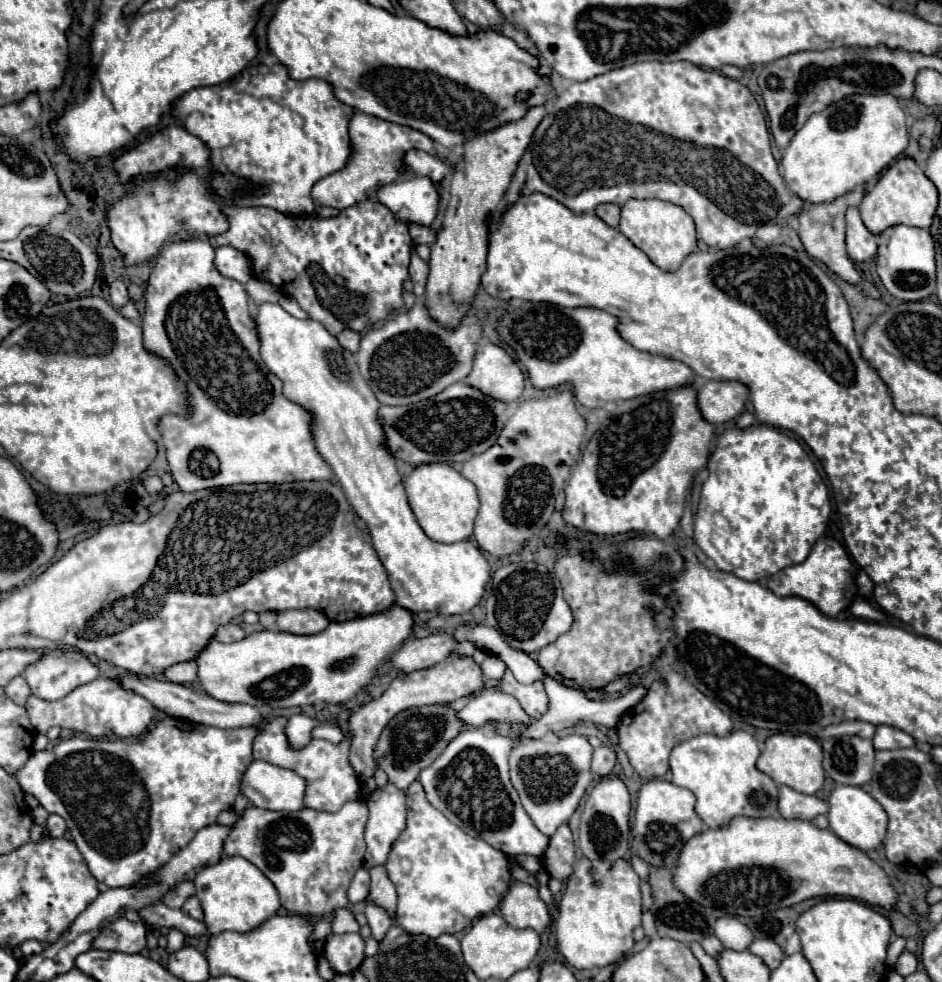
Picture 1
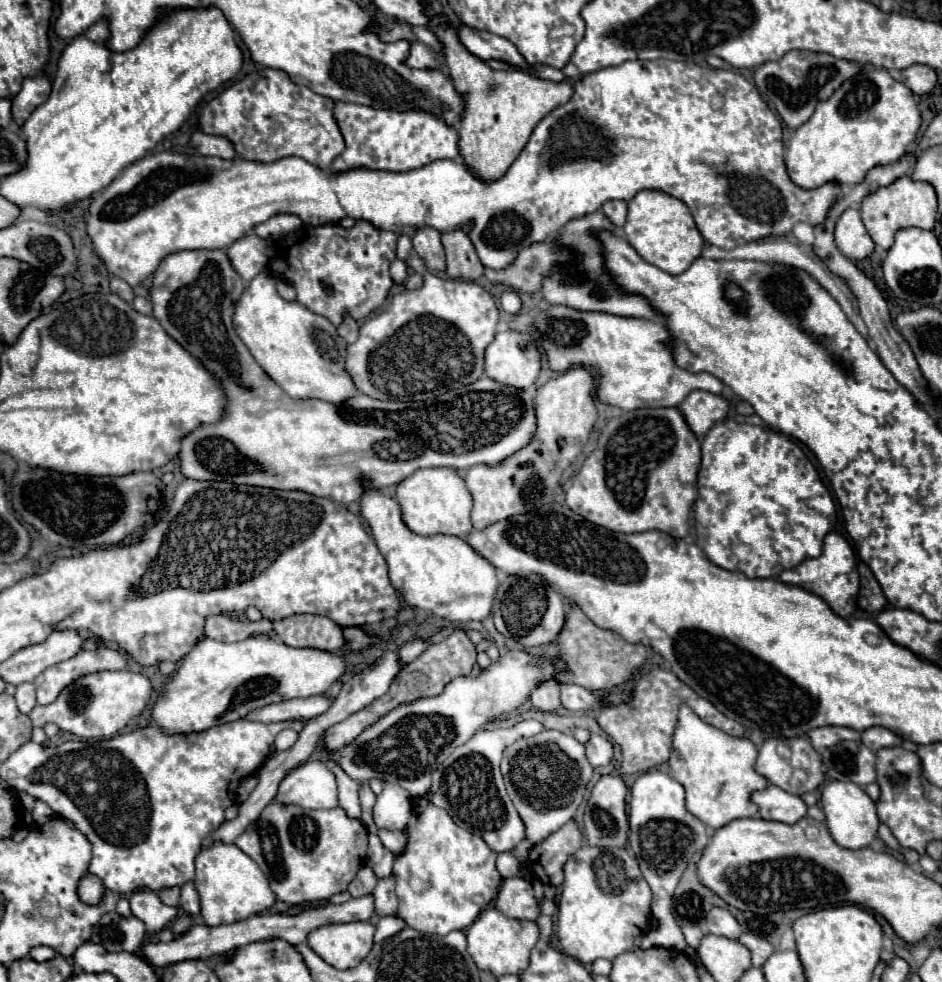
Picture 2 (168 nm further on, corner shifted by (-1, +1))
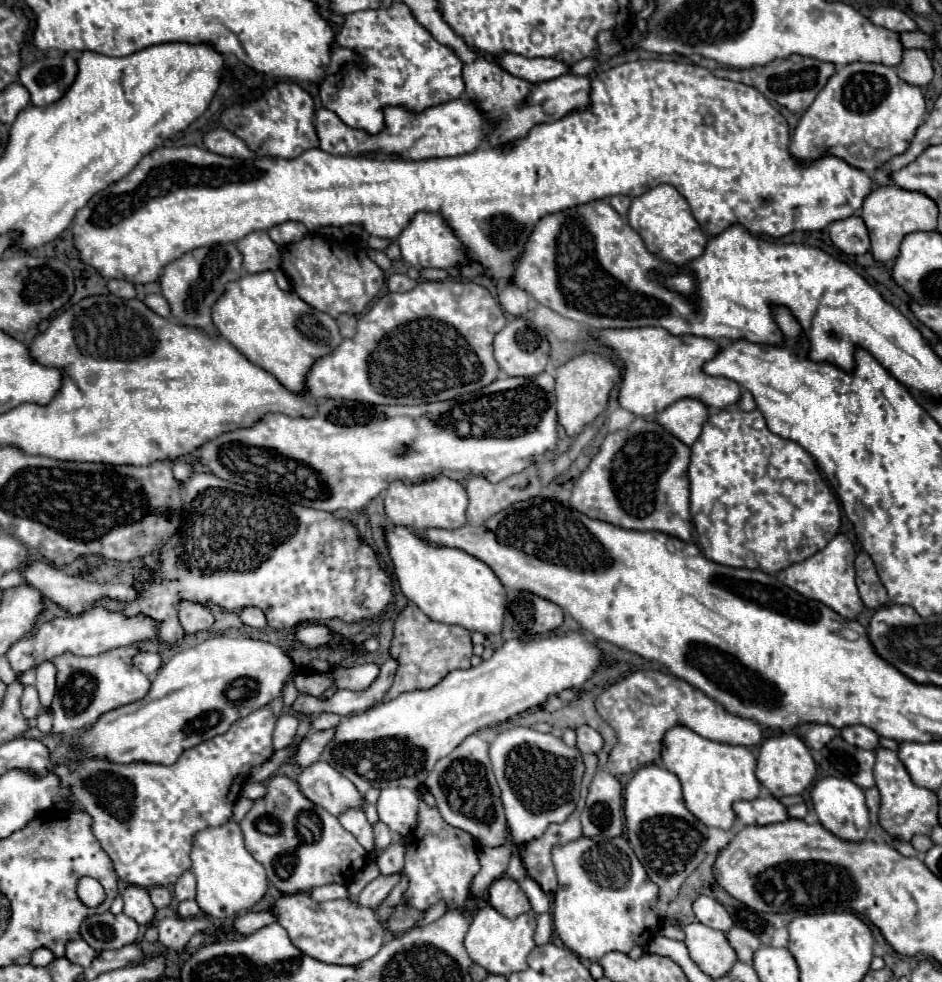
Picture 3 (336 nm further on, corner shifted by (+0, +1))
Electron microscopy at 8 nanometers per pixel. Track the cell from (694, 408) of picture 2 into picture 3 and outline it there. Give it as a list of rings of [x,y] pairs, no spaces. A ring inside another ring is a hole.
[[[682,398],[656,416],[656,422],[662,424],[676,438],[680,438],[686,446],[694,444],[706,420],[708,420],[708,406],[696,398]]]

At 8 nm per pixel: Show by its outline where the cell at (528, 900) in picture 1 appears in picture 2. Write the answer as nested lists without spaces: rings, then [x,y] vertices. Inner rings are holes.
[[[515,876],[503,880],[499,894],[495,898],[495,908],[509,918],[519,920],[537,920],[539,906],[533,896],[533,886],[529,880]]]

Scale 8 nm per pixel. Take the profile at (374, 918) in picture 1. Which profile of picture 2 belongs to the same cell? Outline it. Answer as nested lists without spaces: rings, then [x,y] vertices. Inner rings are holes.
[[[387,876],[383,880],[379,880],[379,884],[375,886],[375,912],[379,916],[389,916],[397,912],[397,896],[395,896],[395,876]]]

